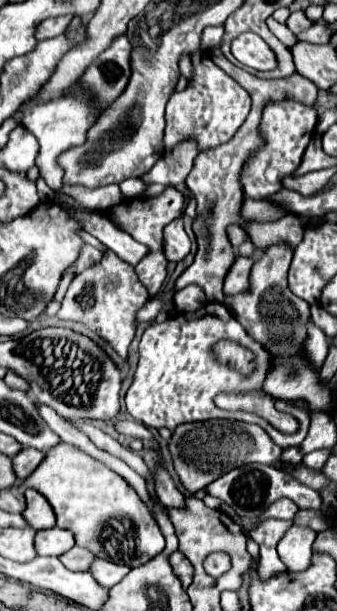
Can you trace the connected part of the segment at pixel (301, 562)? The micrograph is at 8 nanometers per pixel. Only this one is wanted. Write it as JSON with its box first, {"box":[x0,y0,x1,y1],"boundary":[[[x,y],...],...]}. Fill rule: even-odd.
{"box":[276,526,316,572],"boundary":[[[290,526],[286,534],[280,538],[276,550],[280,560],[286,564],[288,570],[300,572],[310,566],[310,554],[312,554],[312,542],[316,532],[310,528],[296,528]]]}

